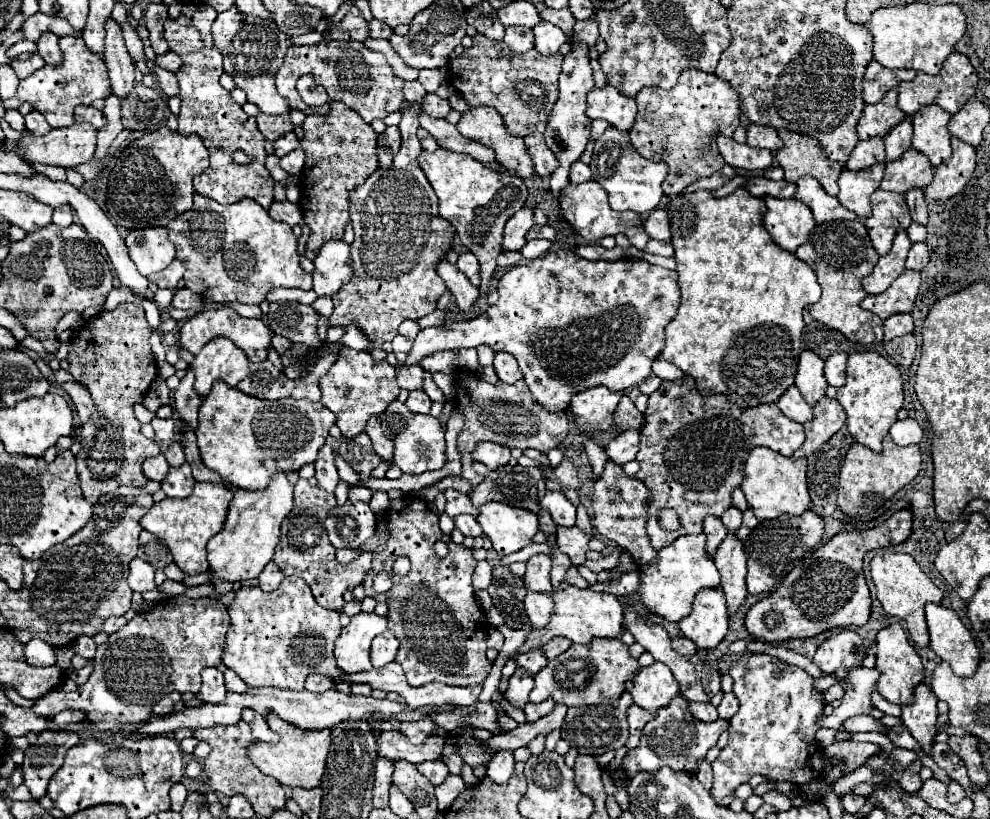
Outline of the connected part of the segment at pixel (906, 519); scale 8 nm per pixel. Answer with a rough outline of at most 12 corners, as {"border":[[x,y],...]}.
{"border":[[908,509],[798,559],[744,619],[764,643],[864,625],[866,551],[902,543]]}

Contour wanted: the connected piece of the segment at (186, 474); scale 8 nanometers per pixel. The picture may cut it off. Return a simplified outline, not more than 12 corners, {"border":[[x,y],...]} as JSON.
{"border":[[188,463],[172,467],[162,481],[168,497],[188,497],[194,477]]}

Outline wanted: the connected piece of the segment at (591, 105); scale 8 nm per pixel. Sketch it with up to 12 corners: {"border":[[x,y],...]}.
{"border":[[606,85],[588,93],[586,115],[628,131],[638,105]]}

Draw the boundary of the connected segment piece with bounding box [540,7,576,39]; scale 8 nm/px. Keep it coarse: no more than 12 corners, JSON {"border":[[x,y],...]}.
{"border":[[544,9],[544,21],[564,29],[568,39],[574,37],[576,17],[566,9]]}

